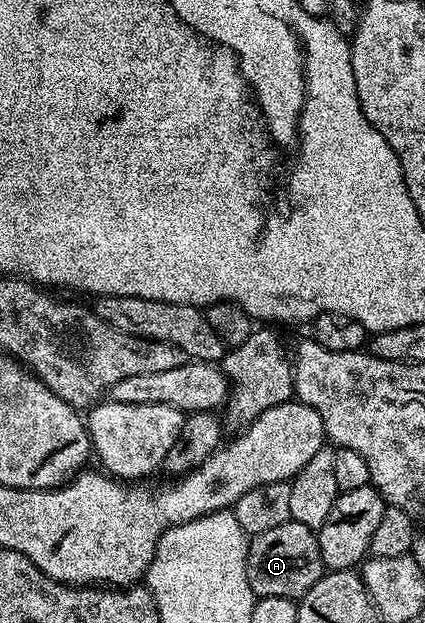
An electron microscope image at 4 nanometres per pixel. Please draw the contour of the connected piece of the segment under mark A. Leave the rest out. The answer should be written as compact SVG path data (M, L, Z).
M290 518L283 526L274 526L272 530L263 530L263 534L252 537L247 554L247 582L254 597L287 598L298 601L327 569L319 554L319 542L314 529L303 526Z

